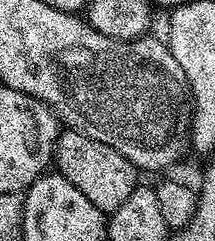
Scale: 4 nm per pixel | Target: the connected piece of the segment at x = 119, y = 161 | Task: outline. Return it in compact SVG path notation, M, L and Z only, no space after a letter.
M62 130L58 133L53 159L56 168L58 164L57 171L68 178L68 182L72 182L72 186L76 186L76 190L80 190L80 194L84 194L84 198L92 202L92 206L96 206L104 214L115 212L117 208L124 206L128 194L132 194L139 183L139 173L134 164L128 162L124 154L112 150L112 146L92 139L81 130L73 131Z

